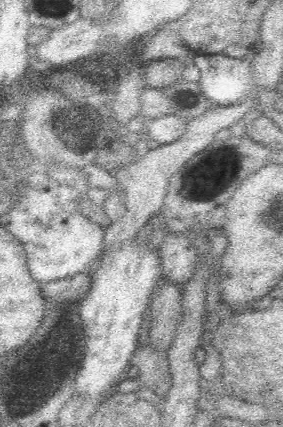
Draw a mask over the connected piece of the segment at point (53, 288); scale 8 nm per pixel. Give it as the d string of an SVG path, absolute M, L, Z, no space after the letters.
M80 273L59 281L46 282L40 288L42 288L44 300L48 303L60 303L64 300L81 301L88 294L92 279L90 273Z

